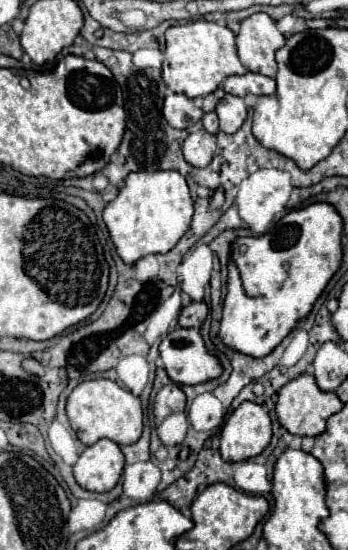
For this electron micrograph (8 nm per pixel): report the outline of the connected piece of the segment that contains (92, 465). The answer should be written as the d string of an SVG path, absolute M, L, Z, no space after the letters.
M99 440L87 446L73 466L73 476L83 490L89 492L109 492L121 478L121 468L125 466L125 456L113 440Z

